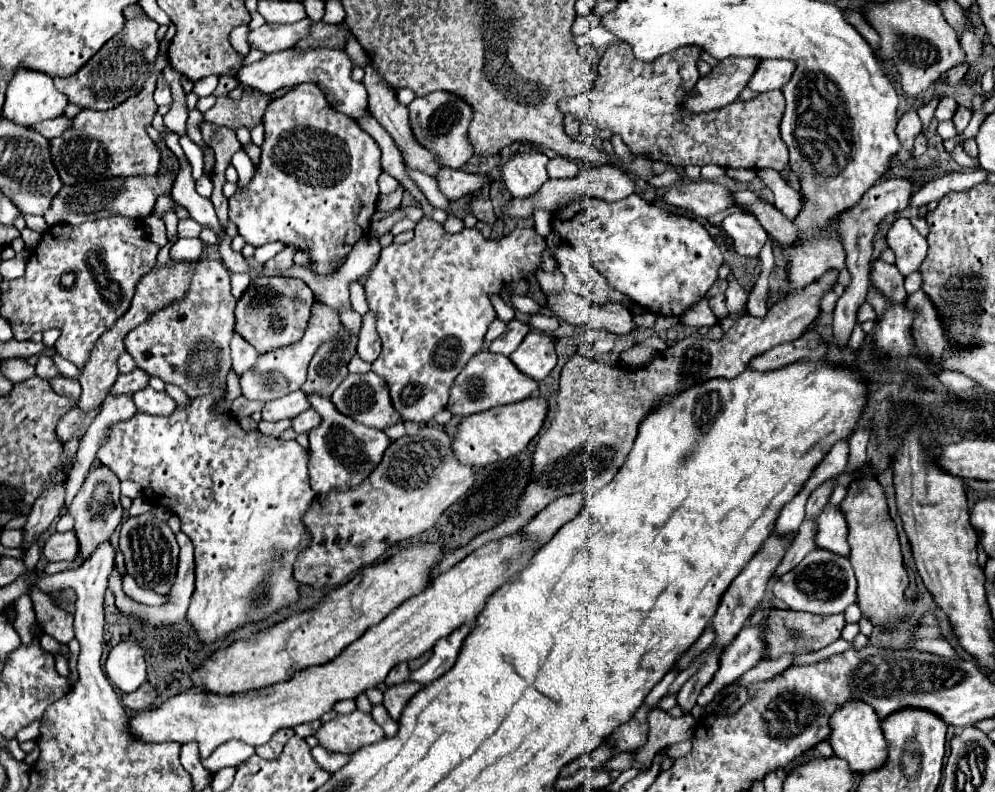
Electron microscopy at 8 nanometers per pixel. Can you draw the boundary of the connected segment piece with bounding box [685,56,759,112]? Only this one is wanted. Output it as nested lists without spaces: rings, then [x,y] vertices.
[[[727,58],[721,60],[709,76],[701,78],[687,96],[685,106],[691,112],[707,112],[731,104],[755,74],[759,58]]]

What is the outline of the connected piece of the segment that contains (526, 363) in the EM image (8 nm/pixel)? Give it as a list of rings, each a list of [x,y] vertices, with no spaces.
[[[535,330],[523,338],[521,346],[509,358],[525,376],[533,378],[535,382],[541,382],[545,376],[549,376],[557,364],[553,340],[547,334]]]

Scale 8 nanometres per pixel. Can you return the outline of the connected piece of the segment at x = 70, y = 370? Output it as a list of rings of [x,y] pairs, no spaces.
[[[59,354],[53,356],[53,360],[55,360],[55,364],[57,364],[57,368],[59,368],[59,372],[61,372],[63,376],[67,376],[67,378],[77,378],[77,376],[79,376],[79,370],[77,370],[75,364],[71,364],[69,360],[61,358]]]

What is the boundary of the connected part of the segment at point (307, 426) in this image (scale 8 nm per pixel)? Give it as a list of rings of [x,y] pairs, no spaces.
[[[309,408],[307,412],[301,412],[299,416],[295,416],[295,418],[291,420],[291,428],[293,428],[297,434],[299,434],[299,432],[311,432],[311,428],[315,428],[319,422],[321,422],[319,414],[317,414],[313,408]]]

